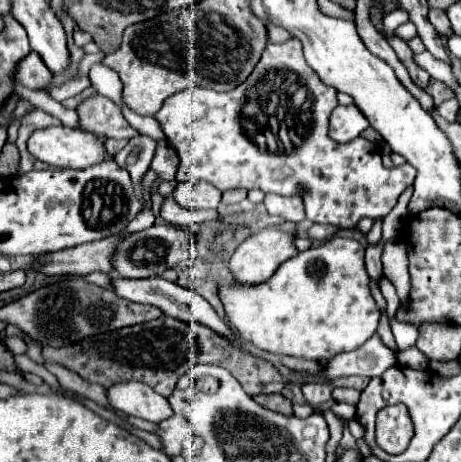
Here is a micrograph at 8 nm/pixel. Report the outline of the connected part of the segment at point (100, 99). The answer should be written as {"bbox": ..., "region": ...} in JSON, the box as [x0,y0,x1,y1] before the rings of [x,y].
{"bbox":[76,94,138,140],"region":[[[94,94],[84,98],[76,106],[76,112],[80,130],[88,130],[106,138],[126,138],[126,140],[138,134],[122,116],[120,106],[116,106],[106,96]]]}

